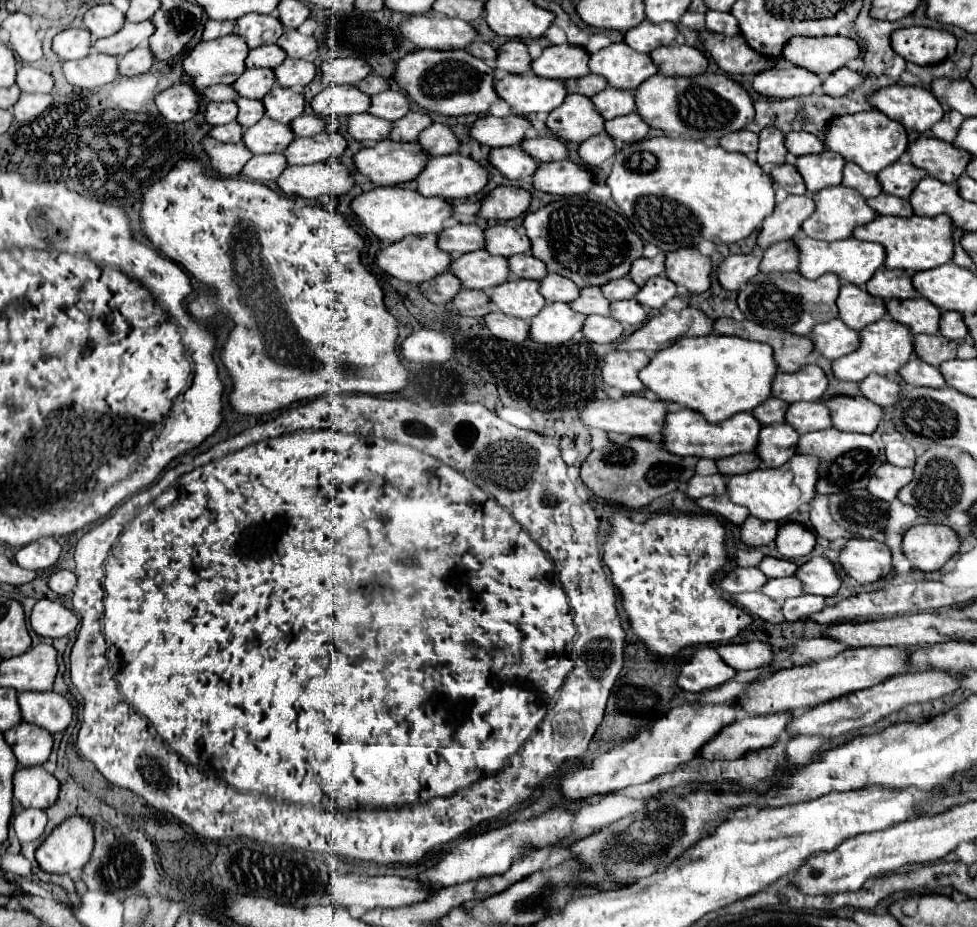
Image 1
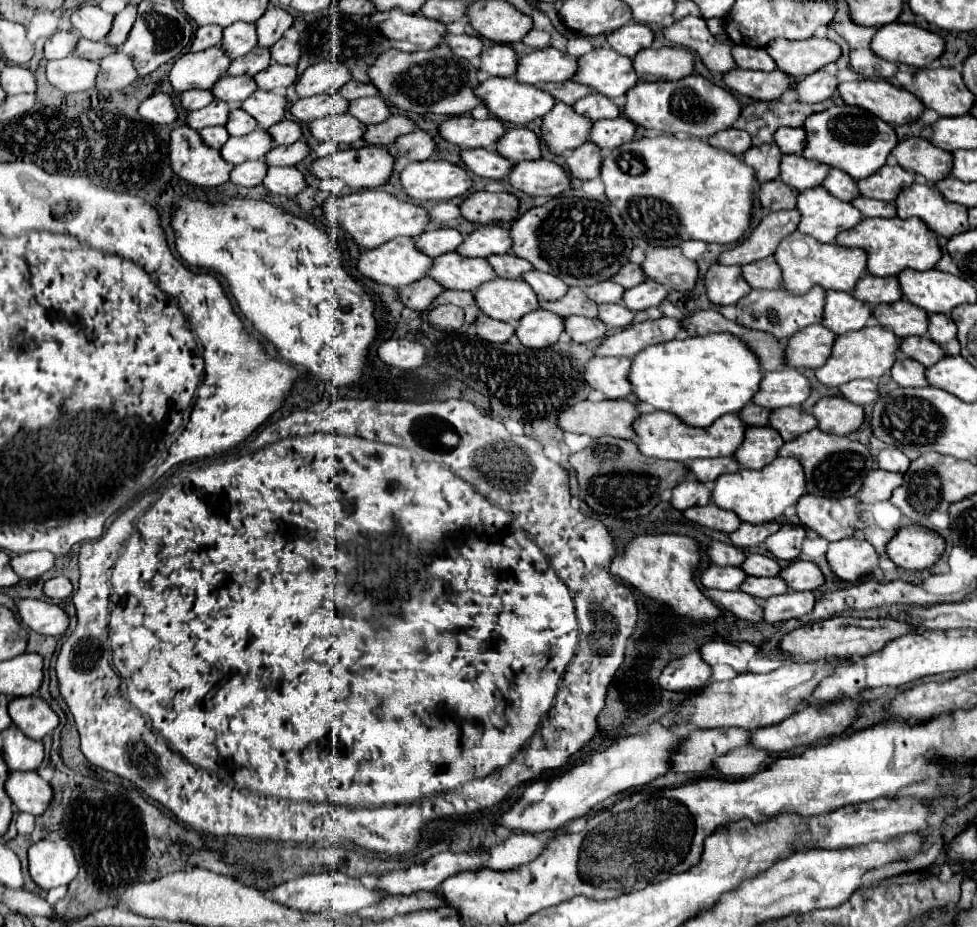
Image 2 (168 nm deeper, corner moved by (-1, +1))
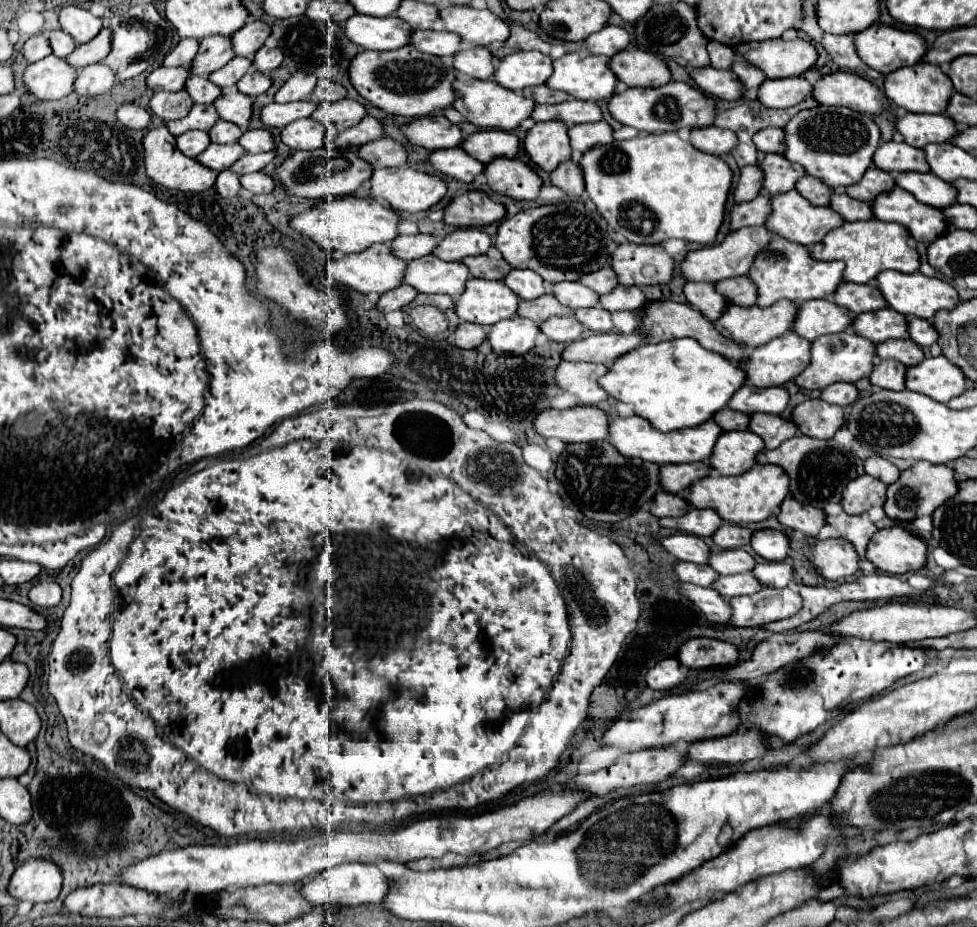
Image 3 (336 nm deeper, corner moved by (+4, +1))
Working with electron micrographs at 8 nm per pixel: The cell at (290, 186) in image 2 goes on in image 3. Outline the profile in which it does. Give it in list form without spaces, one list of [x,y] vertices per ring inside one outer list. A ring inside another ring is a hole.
[[[253,172],[241,178],[241,186],[251,194],[267,194],[275,188],[275,180],[263,172]]]

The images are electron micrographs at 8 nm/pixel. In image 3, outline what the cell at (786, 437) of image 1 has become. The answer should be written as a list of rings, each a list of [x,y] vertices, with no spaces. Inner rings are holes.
[[[751,430],[723,432],[713,448],[709,466],[721,476],[739,476],[755,466],[755,456],[763,450],[763,440]]]

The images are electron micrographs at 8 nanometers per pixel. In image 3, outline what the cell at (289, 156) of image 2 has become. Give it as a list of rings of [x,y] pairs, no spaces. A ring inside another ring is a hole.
[[[261,152],[261,154],[245,154],[241,156],[237,162],[233,162],[229,166],[231,172],[243,176],[243,174],[251,174],[251,172],[257,172],[261,170],[265,164],[269,164],[273,160],[275,152]]]

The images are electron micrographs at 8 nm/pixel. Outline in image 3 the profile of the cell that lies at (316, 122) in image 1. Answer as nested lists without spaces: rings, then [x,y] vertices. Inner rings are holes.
[[[247,130],[239,138],[239,144],[245,148],[247,154],[259,154],[275,148],[275,142],[269,130]]]

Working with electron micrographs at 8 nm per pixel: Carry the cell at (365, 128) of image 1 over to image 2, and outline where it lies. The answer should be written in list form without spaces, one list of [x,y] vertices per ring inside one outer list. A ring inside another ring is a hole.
[[[332,114],[310,124],[310,132],[316,140],[330,140],[334,144],[354,144],[364,138],[366,124],[350,114]]]

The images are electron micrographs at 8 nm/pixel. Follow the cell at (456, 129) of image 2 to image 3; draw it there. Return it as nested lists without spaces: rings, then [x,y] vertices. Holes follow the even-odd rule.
[[[441,114],[417,118],[411,124],[403,124],[401,132],[411,146],[419,146],[419,148],[423,146],[427,150],[453,148],[453,146],[461,146],[463,142],[463,130],[451,124]]]

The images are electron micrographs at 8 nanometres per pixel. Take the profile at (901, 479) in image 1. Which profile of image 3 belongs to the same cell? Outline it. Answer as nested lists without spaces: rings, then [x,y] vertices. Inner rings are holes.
[[[867,474],[851,480],[843,490],[843,510],[847,514],[863,514],[871,506],[883,506],[887,486]]]

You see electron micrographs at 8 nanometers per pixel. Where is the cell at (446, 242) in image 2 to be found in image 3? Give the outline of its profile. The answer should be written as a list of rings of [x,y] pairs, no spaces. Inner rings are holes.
[[[415,234],[415,236],[397,236],[391,242],[391,252],[393,256],[411,262],[415,258],[427,256],[433,252],[437,240],[431,234]]]

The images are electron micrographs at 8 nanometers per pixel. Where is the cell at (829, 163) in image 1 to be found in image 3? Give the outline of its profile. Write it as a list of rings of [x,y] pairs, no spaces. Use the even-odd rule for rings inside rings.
[[[759,154],[759,168],[763,170],[763,186],[771,196],[791,190],[795,180],[805,176],[799,164],[791,164],[781,154]]]

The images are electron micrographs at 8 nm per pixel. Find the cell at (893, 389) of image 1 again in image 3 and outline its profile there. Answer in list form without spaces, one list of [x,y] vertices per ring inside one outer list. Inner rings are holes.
[[[837,382],[837,384],[831,384],[827,386],[823,392],[821,392],[821,400],[825,400],[827,404],[837,404],[837,406],[847,406],[847,404],[853,404],[857,400],[857,388],[853,384],[847,384],[847,382]]]

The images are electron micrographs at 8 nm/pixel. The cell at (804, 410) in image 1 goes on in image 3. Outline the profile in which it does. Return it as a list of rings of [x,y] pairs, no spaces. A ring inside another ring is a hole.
[[[753,414],[749,422],[749,430],[761,436],[765,448],[769,450],[777,448],[781,442],[797,434],[795,424],[791,424],[791,420],[785,420],[777,414]]]

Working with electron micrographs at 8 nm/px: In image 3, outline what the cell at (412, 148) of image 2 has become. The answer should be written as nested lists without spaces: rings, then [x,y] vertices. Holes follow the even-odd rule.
[[[379,138],[379,140],[363,144],[359,148],[359,158],[369,162],[371,166],[381,166],[381,168],[393,168],[393,166],[407,164],[405,148],[391,138]]]

